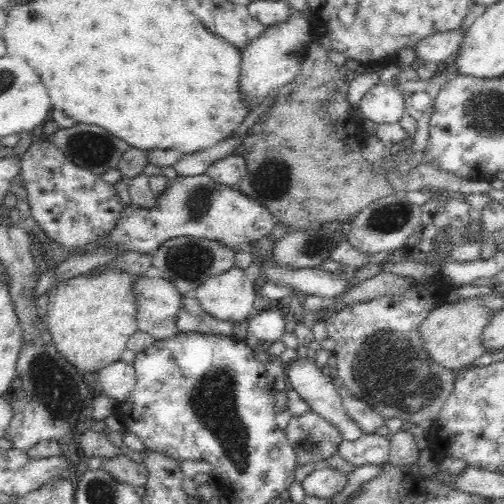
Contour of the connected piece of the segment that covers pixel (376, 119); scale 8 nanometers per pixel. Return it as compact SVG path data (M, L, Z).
M383 81L373 85L361 98L362 118L378 125L398 123L405 115L405 100L395 82Z

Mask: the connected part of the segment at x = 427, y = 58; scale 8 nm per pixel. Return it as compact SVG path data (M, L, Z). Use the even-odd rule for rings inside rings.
M454 29L437 32L422 38L416 42L413 52L413 60L420 60L420 64L427 62L447 62L453 59L455 52L460 48L464 38L464 31Z

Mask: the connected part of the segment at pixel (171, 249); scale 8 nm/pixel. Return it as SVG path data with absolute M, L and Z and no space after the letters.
M178 236L166 240L160 248L151 252L153 272L170 281L181 292L194 290L210 276L216 276L235 266L236 251L219 240Z

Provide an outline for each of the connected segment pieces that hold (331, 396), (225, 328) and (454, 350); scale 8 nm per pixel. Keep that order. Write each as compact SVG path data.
M297 359L289 363L288 378L296 393L308 403L312 412L328 420L342 434L342 440L354 442L364 435L356 422L348 417L342 398L330 377L321 372L314 361Z
M183 298L183 307L177 316L181 333L232 335L235 322L220 320L208 314L197 298Z
M478 296L440 304L420 325L424 347L428 348L434 362L447 367L448 370L459 371L468 368L479 357L491 353L488 347L484 347L482 335L493 314L493 310L485 306Z

